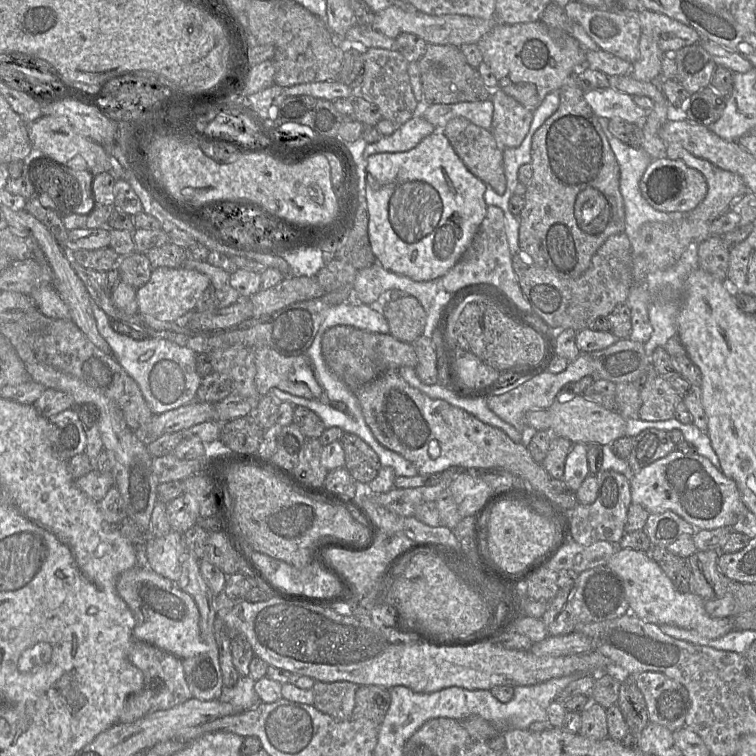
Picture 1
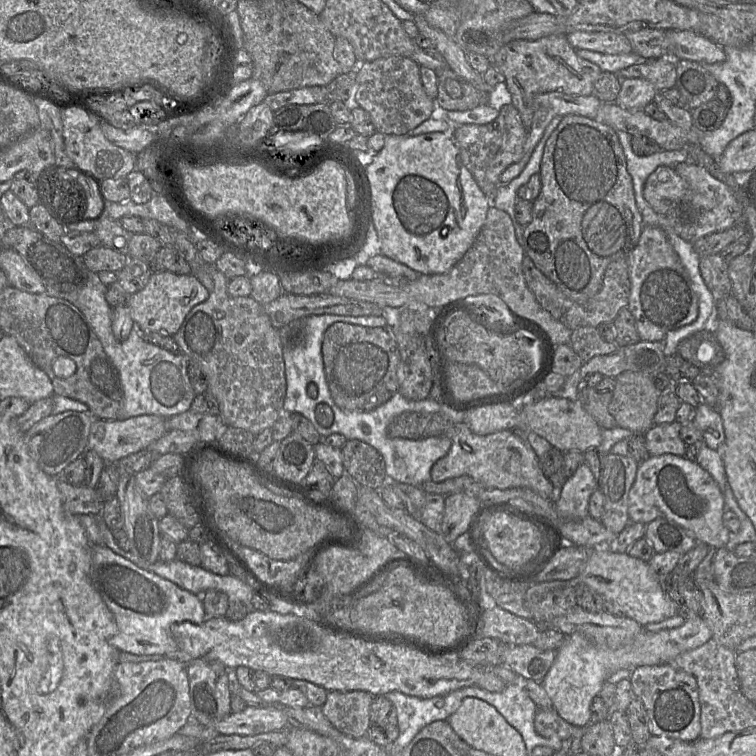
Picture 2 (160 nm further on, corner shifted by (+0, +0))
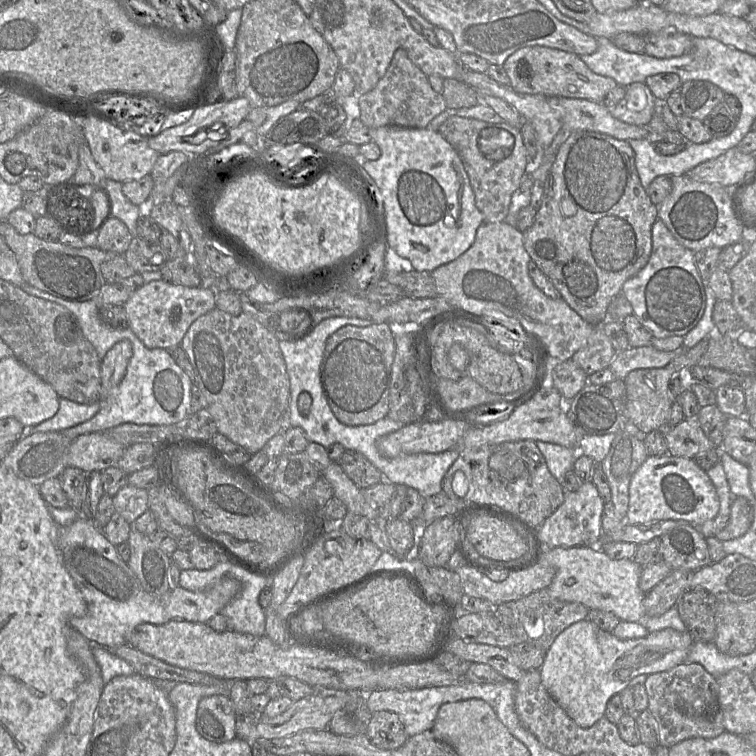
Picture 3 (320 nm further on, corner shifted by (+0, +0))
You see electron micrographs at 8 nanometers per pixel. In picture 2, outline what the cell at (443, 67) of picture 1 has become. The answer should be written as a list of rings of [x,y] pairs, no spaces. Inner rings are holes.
[[[450,68],[435,71],[437,96],[435,103],[447,111],[465,111],[487,105],[488,91],[478,89]]]

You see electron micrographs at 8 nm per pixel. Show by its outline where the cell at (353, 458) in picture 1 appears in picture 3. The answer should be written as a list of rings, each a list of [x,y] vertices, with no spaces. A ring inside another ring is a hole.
[[[345,450],[338,461],[345,474],[361,489],[384,480],[382,473],[361,453]]]

